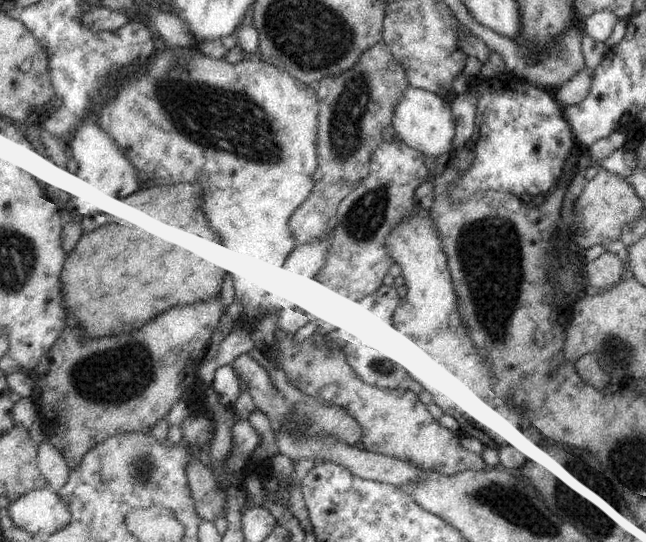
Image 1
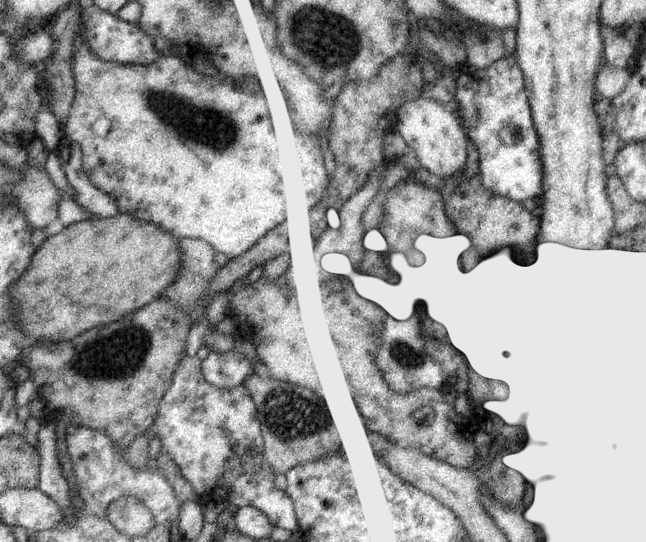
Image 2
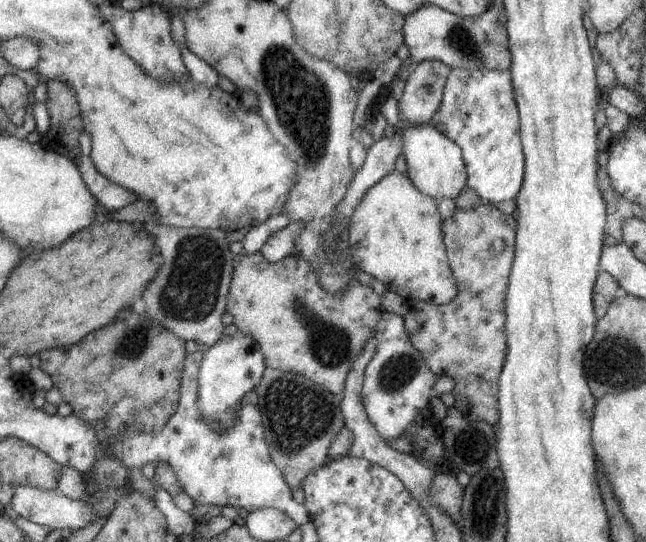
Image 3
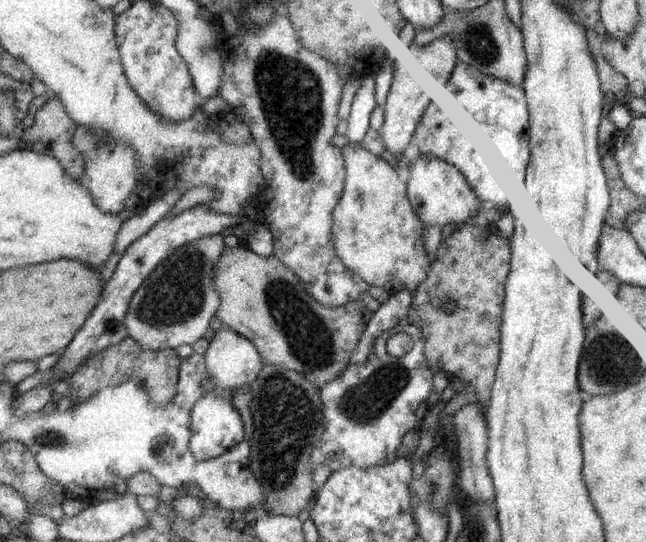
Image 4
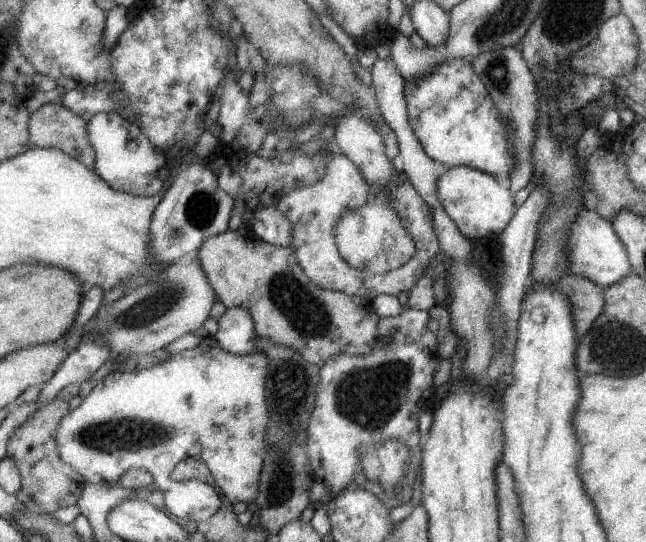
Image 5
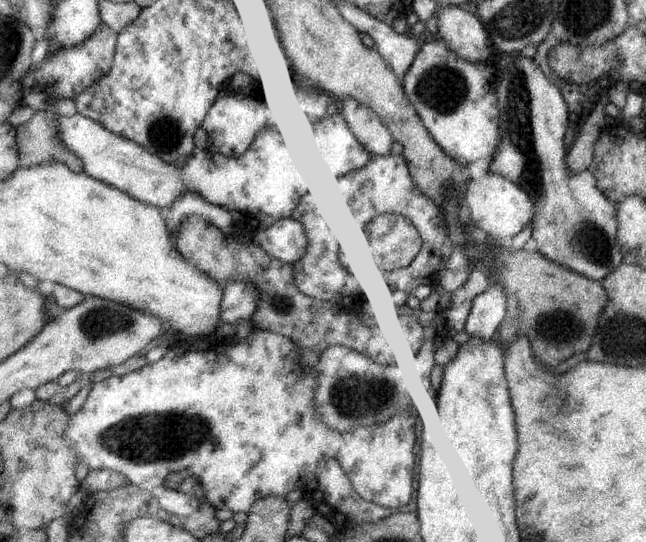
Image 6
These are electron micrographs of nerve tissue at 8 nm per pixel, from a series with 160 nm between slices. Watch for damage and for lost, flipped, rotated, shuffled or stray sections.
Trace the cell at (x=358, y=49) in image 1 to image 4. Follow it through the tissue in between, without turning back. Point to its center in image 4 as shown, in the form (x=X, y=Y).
(x=338, y=12)

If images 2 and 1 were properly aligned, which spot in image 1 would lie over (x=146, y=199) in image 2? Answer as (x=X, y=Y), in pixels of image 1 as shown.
(x=154, y=186)

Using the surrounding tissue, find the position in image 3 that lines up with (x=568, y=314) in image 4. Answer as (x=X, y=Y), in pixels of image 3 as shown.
(x=574, y=308)

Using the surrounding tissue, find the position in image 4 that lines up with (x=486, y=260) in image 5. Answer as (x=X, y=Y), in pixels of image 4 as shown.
(x=477, y=268)

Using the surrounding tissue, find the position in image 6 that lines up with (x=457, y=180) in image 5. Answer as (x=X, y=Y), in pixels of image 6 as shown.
(x=469, y=175)

